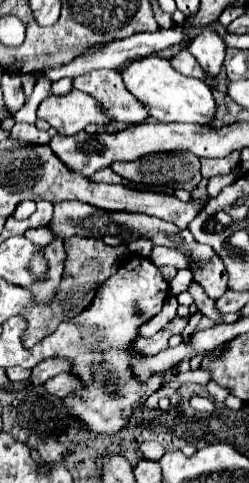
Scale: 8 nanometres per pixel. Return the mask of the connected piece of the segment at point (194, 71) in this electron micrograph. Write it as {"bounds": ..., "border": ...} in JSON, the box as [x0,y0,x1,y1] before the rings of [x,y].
{"bounds":[169,49,217,89],"border":[[[187,49],[181,51],[181,53],[177,53],[173,59],[169,59],[169,63],[171,63],[179,73],[189,75],[189,77],[197,77],[197,79],[203,79],[203,81],[207,81],[213,89],[217,87],[217,79],[211,77],[211,75],[207,75],[207,73],[199,67],[197,59],[195,59]]]}

